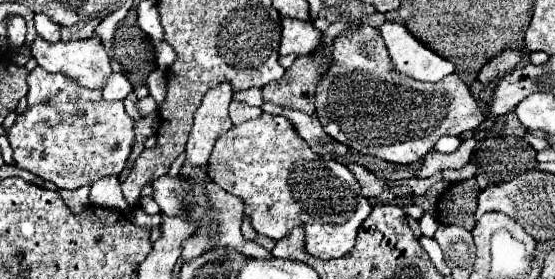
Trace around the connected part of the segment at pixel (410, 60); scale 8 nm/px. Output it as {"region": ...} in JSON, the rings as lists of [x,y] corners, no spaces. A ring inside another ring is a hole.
{"region":[[[385,21],[379,31],[393,61],[393,67],[401,75],[407,75],[417,81],[435,83],[453,73],[451,61],[437,57],[431,49],[415,41],[415,37],[411,37],[401,23]]]}

